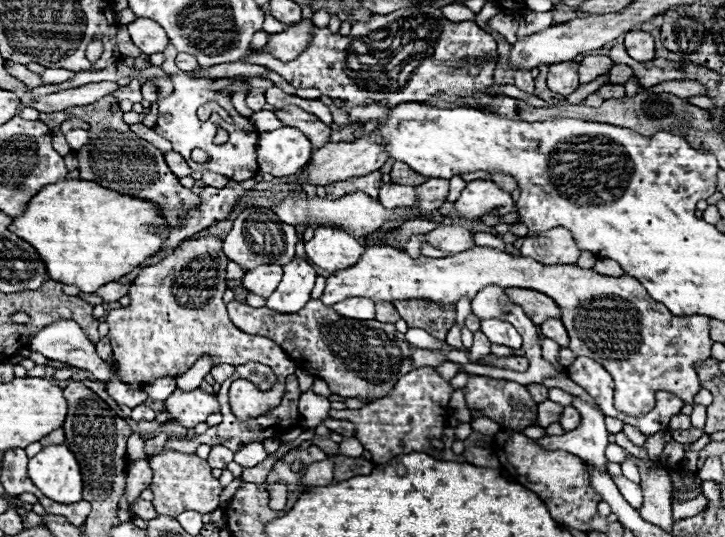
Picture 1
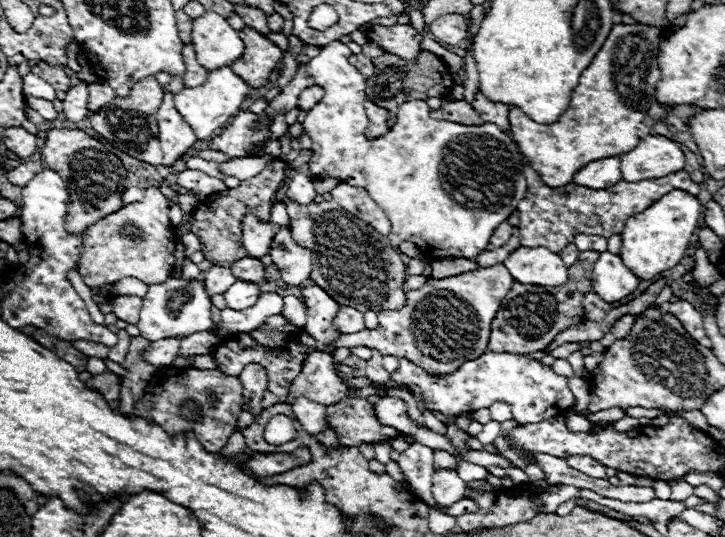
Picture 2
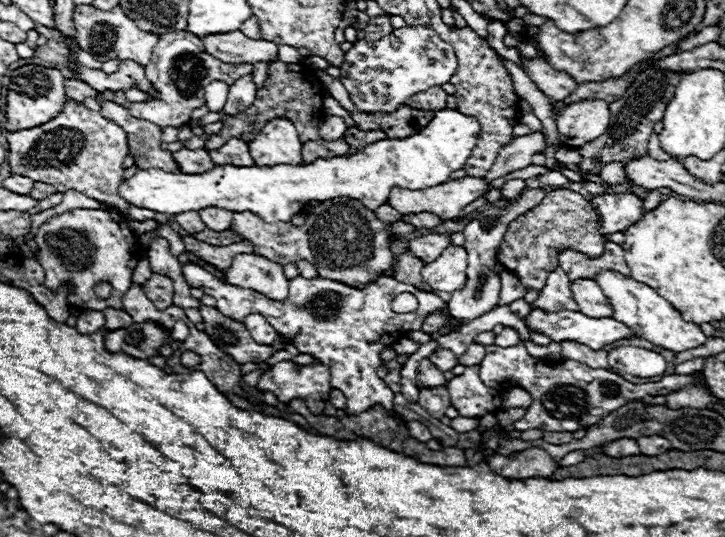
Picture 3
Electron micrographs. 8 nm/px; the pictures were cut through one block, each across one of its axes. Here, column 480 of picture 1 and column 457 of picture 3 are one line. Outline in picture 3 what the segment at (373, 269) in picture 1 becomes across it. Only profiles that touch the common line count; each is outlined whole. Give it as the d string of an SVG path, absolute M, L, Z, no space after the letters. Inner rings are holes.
M448 246L434 262L424 264L422 278L448 302L452 292L466 284L466 250L462 246Z

